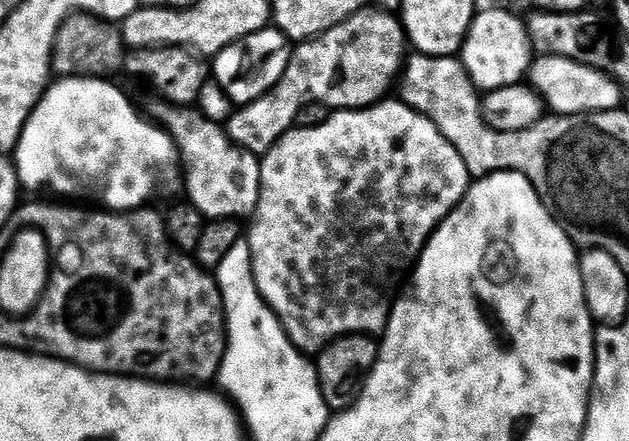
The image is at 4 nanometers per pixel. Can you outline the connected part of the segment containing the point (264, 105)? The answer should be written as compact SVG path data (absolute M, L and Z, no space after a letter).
M295 47L289 55L286 70L282 78L262 98L254 103L243 105L235 111L226 124L226 131L240 148L257 156L263 156L295 125L294 121L305 106L320 106L320 96L312 96L312 80L304 76L304 68L296 72L296 57L300 56L300 47Z

